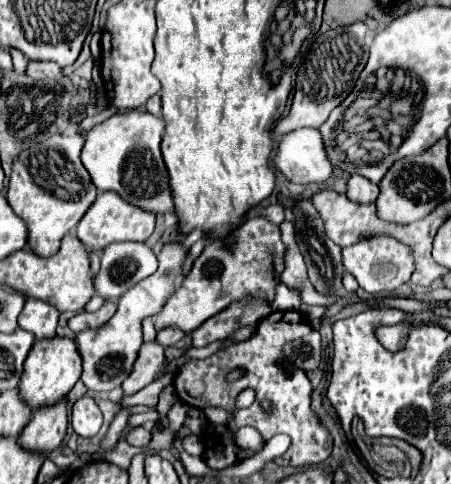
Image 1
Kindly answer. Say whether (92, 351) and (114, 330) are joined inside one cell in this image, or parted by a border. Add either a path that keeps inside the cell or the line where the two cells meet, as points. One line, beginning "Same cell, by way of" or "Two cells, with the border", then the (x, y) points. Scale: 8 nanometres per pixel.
Same cell, by way of (102, 340)

